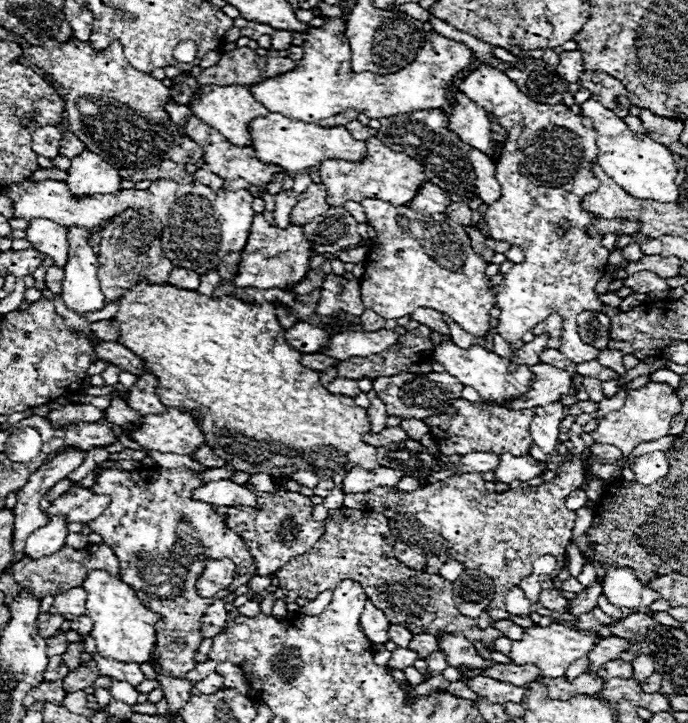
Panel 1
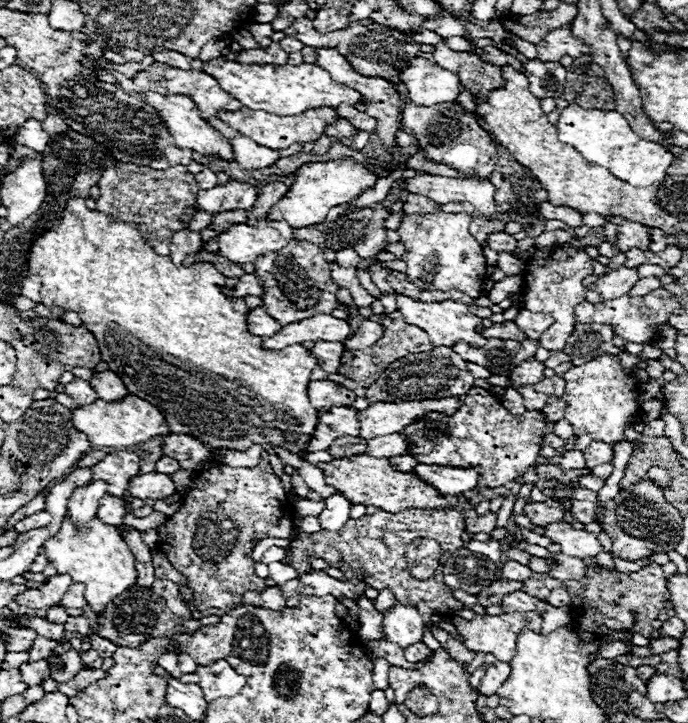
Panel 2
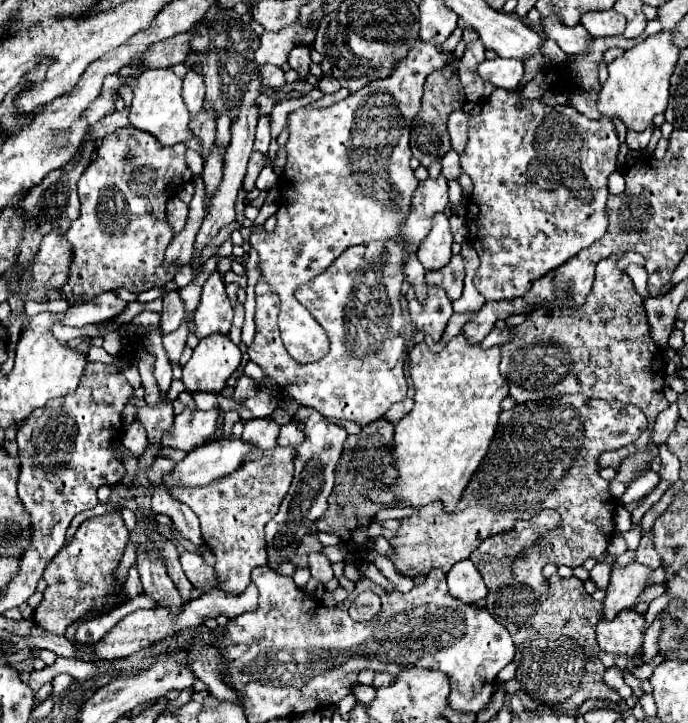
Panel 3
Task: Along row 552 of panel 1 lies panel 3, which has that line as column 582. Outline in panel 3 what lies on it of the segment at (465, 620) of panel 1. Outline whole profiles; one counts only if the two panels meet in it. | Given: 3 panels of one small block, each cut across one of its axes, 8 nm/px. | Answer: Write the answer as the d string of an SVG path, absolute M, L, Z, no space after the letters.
M620 254L616 258L608 258L596 266L596 280L592 286L592 302L586 300L584 306L572 308L572 306L542 306L528 314L528 320L512 330L512 340L506 342L502 350L500 360L500 374L506 378L510 386L510 398L516 404L530 402L530 400L542 400L542 398L556 398L560 394L584 394L588 398L602 398L602 400L620 400L636 404L648 418L648 430L636 444L624 446L614 452L602 452L600 454L600 466L616 468L618 462L624 456L630 456L634 452L646 450L648 440L652 434L652 426L656 416L668 408L668 400L664 398L664 352L654 344L648 330L648 318L642 306L642 298L636 292L632 280L616 268Z

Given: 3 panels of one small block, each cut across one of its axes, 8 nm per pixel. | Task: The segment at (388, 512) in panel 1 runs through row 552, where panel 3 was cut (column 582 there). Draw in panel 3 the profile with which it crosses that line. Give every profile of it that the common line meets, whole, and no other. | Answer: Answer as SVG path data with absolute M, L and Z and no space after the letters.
M562 394L558 398L524 402L516 404L512 410L502 410L488 454L484 456L482 464L464 488L456 510L444 514L442 504L432 502L420 508L416 514L402 518L400 528L394 532L394 540L390 540L392 554L388 558L392 560L396 572L410 578L418 574L428 574L430 568L450 572L456 562L470 558L470 554L488 536L508 532L510 526L516 524L516 520L534 516L544 508L552 508L558 510L562 518L558 530L542 536L540 542L536 542L530 550L522 552L520 558L516 558L512 564L512 574L516 582L530 586L534 592L540 594L548 592L548 584L542 578L542 568L546 564L566 564L570 568L576 568L582 566L588 558L598 558L608 548L608 542L614 534L616 502L608 494L608 482L598 476L598 456L606 450L632 444L642 434L642 430L646 430L646 416L640 412L640 408L622 402L592 400L584 398L582 394Z

